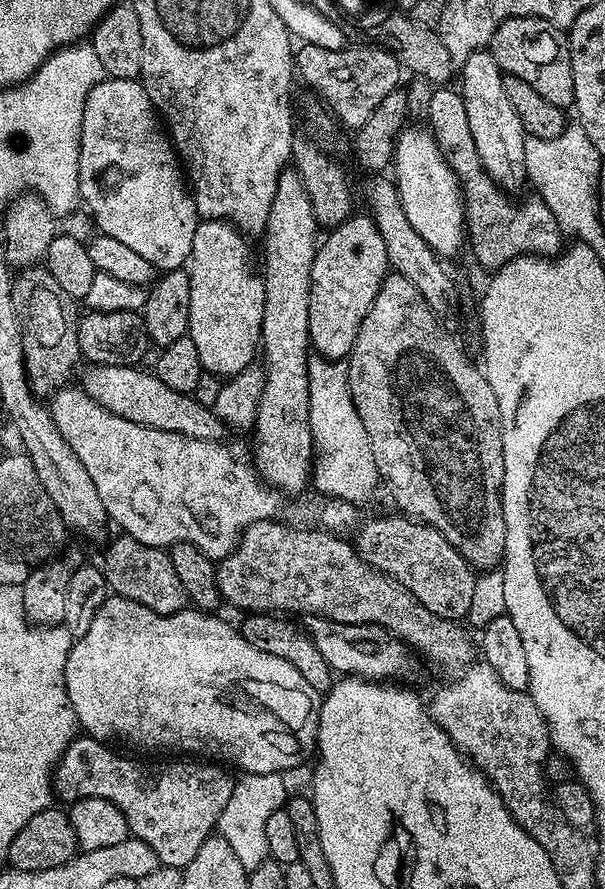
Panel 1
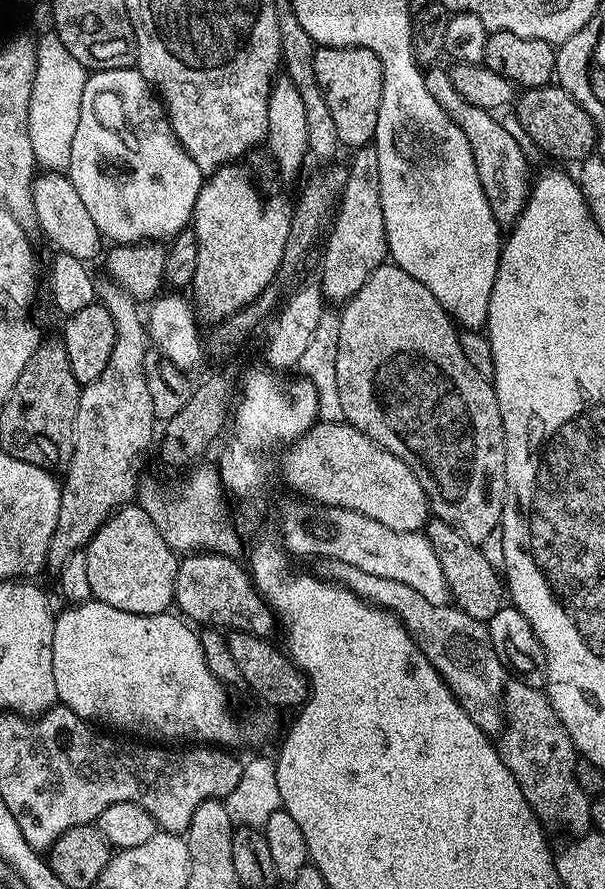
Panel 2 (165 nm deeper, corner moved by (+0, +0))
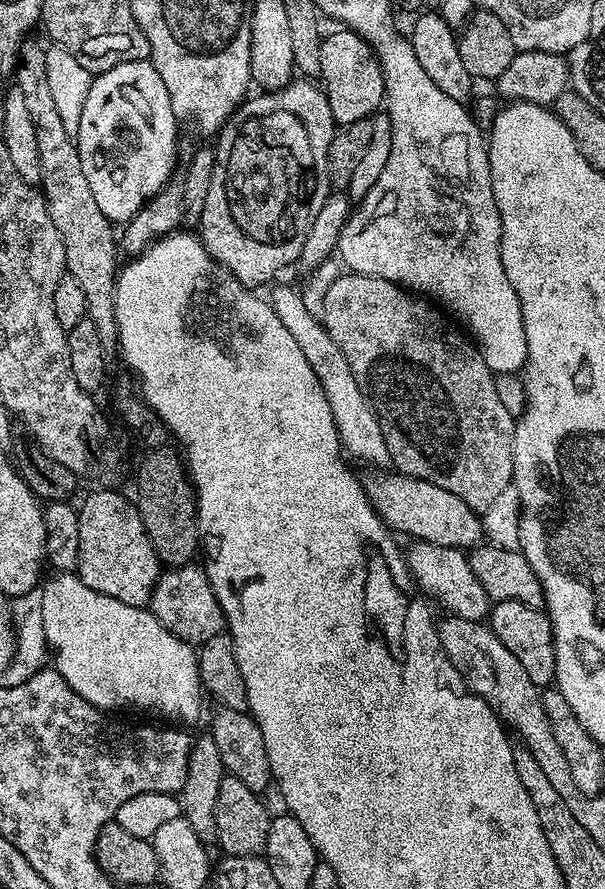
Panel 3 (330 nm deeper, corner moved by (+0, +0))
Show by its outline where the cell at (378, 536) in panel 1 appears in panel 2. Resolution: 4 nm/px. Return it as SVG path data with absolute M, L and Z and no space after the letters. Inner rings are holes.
M432 518L422 529L429 542L434 546L438 558L444 563L446 582L452 591L455 607L461 608L470 618L487 622L498 614L500 608L506 604L506 584L501 573L490 562L486 562L486 554L482 554L479 546L472 544L454 526Z

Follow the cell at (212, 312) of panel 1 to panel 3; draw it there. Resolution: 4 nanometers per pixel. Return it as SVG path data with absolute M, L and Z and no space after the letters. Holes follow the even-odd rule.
M296 78L277 92L261 91L260 96L253 95L245 99L244 103L232 113L231 118L224 123L224 127L218 133L220 141L214 144L216 161L214 162L214 178L210 178L210 190L206 194L206 210L202 210L202 218L198 225L198 235L204 243L204 249L216 259L217 264L228 269L228 273L238 282L242 282L245 288L259 289L259 284L267 280L275 281L280 271L288 263L299 261L302 254L302 246L306 246L306 238L310 238L310 226L314 226L314 218L318 218L318 210L326 203L330 195L333 173L330 171L328 155L330 154L330 142L338 131L338 125L330 112L330 102L326 98L323 87L319 83L308 78Z

